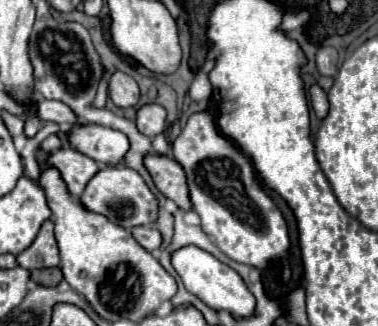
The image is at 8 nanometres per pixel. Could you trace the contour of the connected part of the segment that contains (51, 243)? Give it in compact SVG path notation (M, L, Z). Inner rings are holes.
M46 220L32 242L30 248L26 248L22 254L18 254L18 264L26 270L34 268L54 268L60 266L60 256L58 256L58 244L54 238L54 222Z

